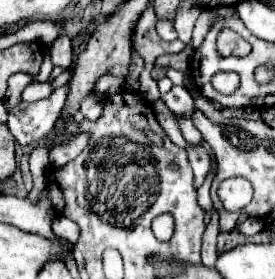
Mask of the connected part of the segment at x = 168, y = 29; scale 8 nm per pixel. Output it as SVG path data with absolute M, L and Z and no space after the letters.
M158 20L156 30L164 40L176 40L176 30L174 30L174 24L170 20Z

